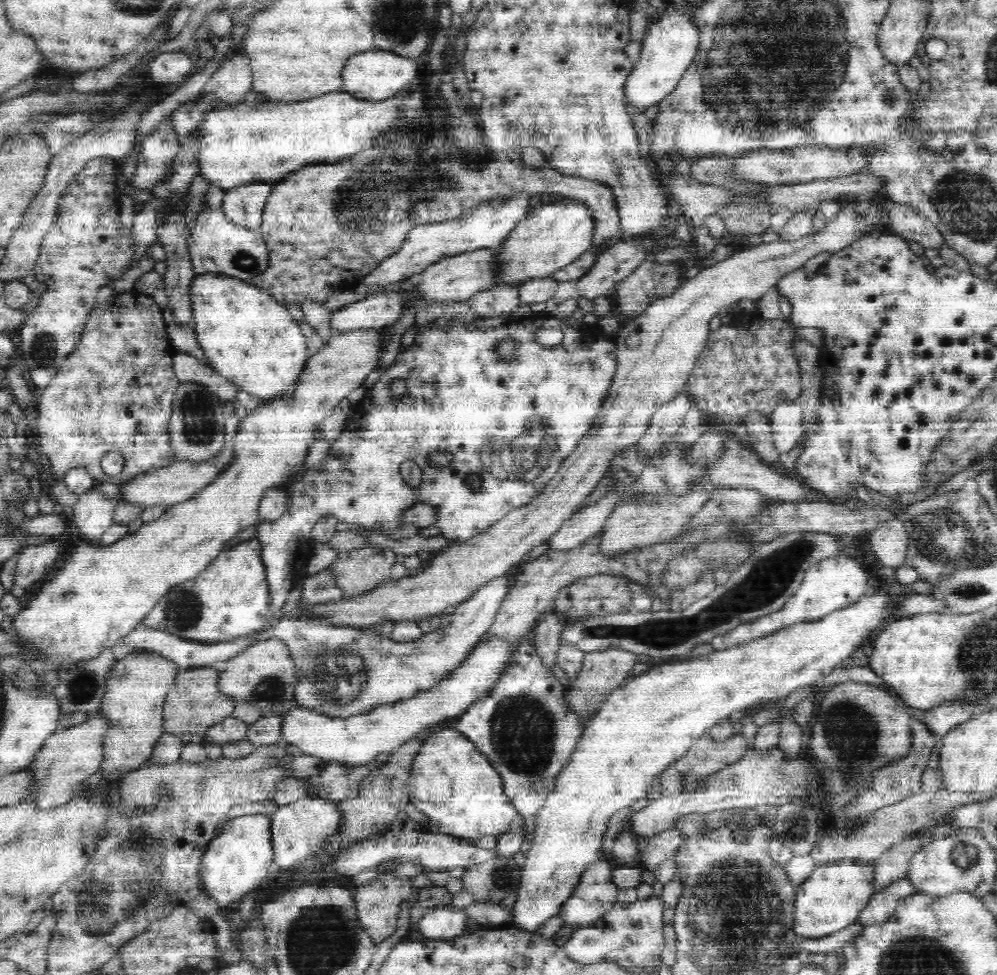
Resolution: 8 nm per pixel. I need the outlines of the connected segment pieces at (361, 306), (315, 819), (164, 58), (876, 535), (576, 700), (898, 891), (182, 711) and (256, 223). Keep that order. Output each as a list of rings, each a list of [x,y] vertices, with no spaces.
[[[395,289],[388,294],[364,297],[361,301],[350,303],[334,310],[334,312],[329,312],[329,325],[334,334],[344,334],[358,329],[390,325],[400,318],[400,314],[404,310],[404,304],[406,304],[406,298],[397,293]]]
[[[306,798],[290,804],[280,805],[269,816],[269,831],[273,850],[273,871],[286,872],[317,849],[337,824],[334,801],[324,798]]]
[[[183,51],[162,52],[154,56],[146,66],[146,73],[155,84],[166,86],[178,82],[192,66],[192,60]]]
[[[896,517],[882,519],[870,532],[870,548],[881,564],[898,569],[904,562],[908,544],[905,524]]]
[[[612,648],[596,652],[586,653],[582,666],[574,680],[566,681],[563,692],[563,705],[565,710],[576,718],[579,726],[583,729],[585,725],[597,714],[601,702],[608,695],[622,685],[630,676],[632,668],[637,663],[634,653]]]
[[[910,877],[893,880],[886,888],[872,894],[868,907],[860,914],[859,921],[865,926],[884,922],[896,909],[899,899],[912,893],[916,893],[916,885]]]
[[[194,667],[182,670],[171,686],[163,708],[163,731],[180,737],[182,734],[200,736],[208,727],[229,718],[234,700],[216,690],[219,667]]]
[[[252,181],[226,190],[221,198],[224,213],[242,226],[259,230],[264,207],[275,185],[271,181]]]

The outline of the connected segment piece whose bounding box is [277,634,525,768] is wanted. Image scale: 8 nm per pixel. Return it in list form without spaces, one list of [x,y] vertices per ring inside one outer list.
[[[497,634],[483,637],[467,652],[453,671],[444,673],[443,677],[439,678],[432,686],[417,690],[410,698],[378,705],[367,713],[355,715],[351,718],[324,717],[320,712],[308,710],[299,705],[290,705],[288,709],[280,708],[277,714],[280,716],[280,740],[308,756],[319,758],[321,761],[336,762],[356,768],[366,766],[372,760],[377,760],[376,758],[380,754],[388,754],[388,752],[391,753],[393,750],[399,749],[406,742],[410,742],[418,733],[422,733],[424,730],[432,728],[432,726],[455,723],[476,702],[490,696],[492,690],[500,685],[500,682],[506,678],[506,674],[512,670],[512,666],[515,666],[516,650],[522,642],[525,642],[525,640],[516,642],[504,635]]]

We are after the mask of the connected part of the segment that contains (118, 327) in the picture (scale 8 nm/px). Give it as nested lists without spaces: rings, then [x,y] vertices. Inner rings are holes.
[[[134,290],[114,293],[89,312],[79,346],[62,362],[56,376],[48,386],[42,388],[42,395],[37,400],[38,429],[34,439],[38,451],[48,460],[48,470],[41,473],[39,481],[26,483],[10,498],[5,498],[2,507],[18,511],[30,509],[42,492],[49,492],[52,484],[64,482],[70,470],[82,469],[97,483],[111,481],[122,485],[134,482],[134,478],[142,474],[164,469],[179,461],[172,445],[170,428],[176,392],[183,381],[174,378],[173,366],[162,366],[162,356],[173,358],[178,352],[168,337],[167,323],[161,313],[154,297]],[[109,452],[119,452],[124,457],[124,468],[117,476],[109,476],[102,470],[102,457]]]

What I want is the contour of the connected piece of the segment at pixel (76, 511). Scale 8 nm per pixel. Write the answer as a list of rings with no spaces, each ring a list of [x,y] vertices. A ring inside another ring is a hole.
[[[95,485],[77,496],[70,520],[88,541],[96,543],[97,538],[113,523],[115,506],[115,500]]]

